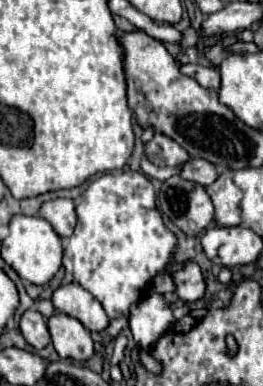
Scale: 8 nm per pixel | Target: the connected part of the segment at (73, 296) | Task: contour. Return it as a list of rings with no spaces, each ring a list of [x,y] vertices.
[[[79,284],[59,286],[51,300],[59,312],[77,318],[89,332],[103,332],[109,326],[109,318],[101,302]]]

